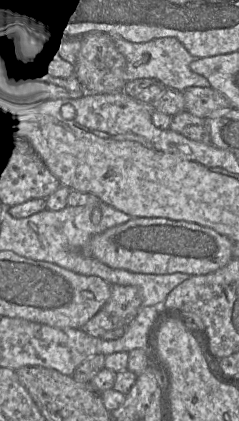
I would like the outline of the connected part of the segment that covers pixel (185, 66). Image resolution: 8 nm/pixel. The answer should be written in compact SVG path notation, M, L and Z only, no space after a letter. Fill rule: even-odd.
M164 37L151 40L146 43L133 43L122 38L114 38L118 51L124 55L127 61L126 81L137 79L157 79L167 89L183 92L190 87L211 87L209 81L202 75L194 73L190 64L196 59L183 44L173 37ZM143 55L149 55L149 61L135 67L135 63L142 59Z

